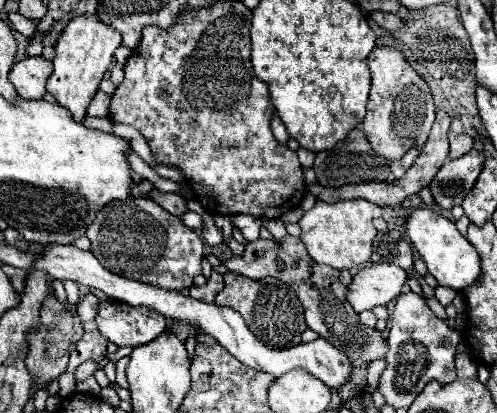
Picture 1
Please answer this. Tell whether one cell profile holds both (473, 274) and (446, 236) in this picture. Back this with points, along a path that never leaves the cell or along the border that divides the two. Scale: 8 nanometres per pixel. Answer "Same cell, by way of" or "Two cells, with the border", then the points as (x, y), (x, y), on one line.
Same cell, by way of (466, 252)

